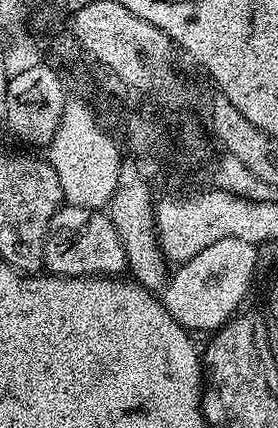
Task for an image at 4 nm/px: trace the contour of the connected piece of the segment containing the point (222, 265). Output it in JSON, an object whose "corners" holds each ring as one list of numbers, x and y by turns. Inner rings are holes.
{"corners":[[224,238,208,246,196,257,180,263,168,275,161,299,165,310,182,328,192,333,214,333,236,315,239,303,247,296,255,280,255,267,259,264,256,245,238,238]]}

